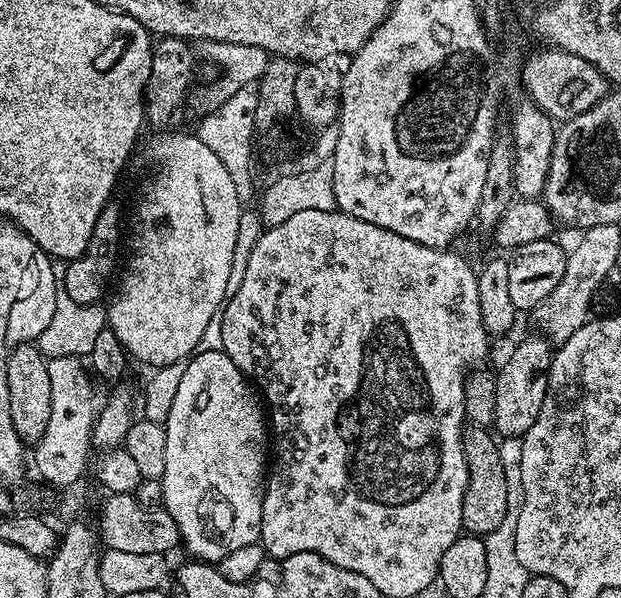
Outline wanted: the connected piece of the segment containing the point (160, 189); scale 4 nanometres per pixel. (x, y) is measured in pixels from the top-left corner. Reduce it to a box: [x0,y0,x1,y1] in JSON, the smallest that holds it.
[106,130,241,369]

